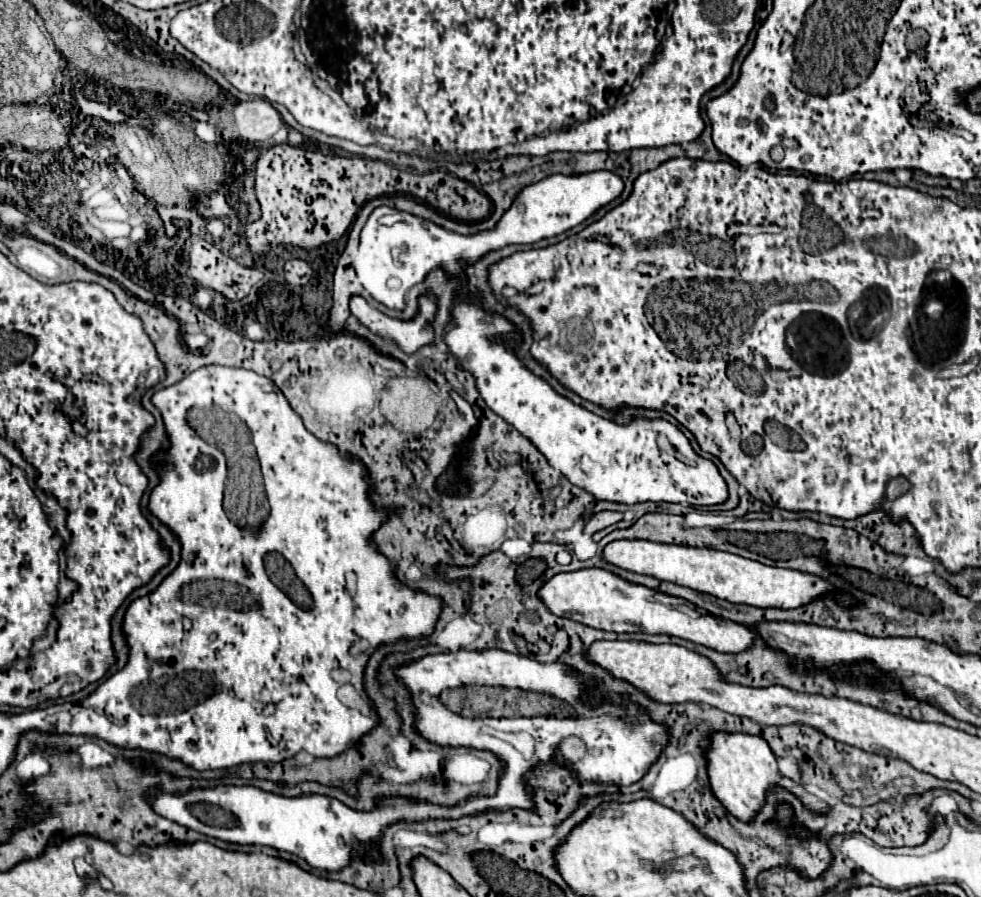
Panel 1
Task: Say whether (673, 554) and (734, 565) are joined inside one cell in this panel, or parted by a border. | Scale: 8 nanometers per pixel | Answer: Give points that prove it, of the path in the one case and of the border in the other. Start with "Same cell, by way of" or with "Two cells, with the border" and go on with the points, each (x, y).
Same cell, by way of (704, 559)

